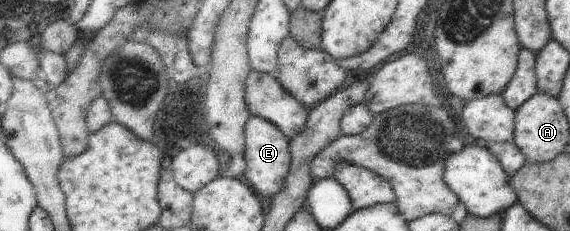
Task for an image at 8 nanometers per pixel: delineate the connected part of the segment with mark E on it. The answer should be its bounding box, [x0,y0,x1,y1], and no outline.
[244,116,292,200]

